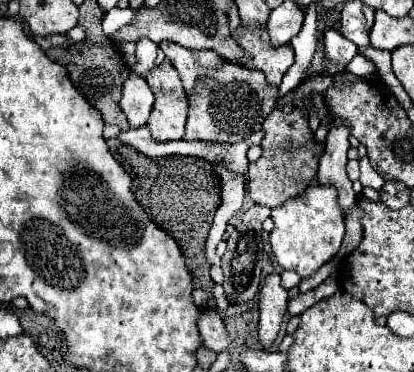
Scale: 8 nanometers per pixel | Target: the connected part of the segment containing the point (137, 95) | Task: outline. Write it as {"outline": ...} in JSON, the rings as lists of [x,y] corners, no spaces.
{"outline":[[[132,73],[122,87],[122,99],[120,99],[120,107],[126,113],[130,127],[146,125],[152,105],[154,105],[154,95],[150,87],[140,75]]]}

